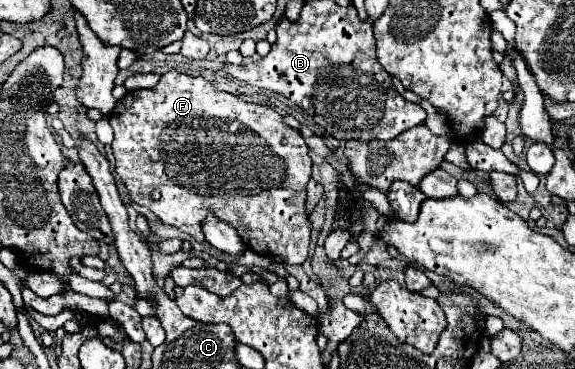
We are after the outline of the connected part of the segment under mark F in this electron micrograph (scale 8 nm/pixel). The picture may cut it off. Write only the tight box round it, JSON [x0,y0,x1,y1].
[109,74,311,264]

